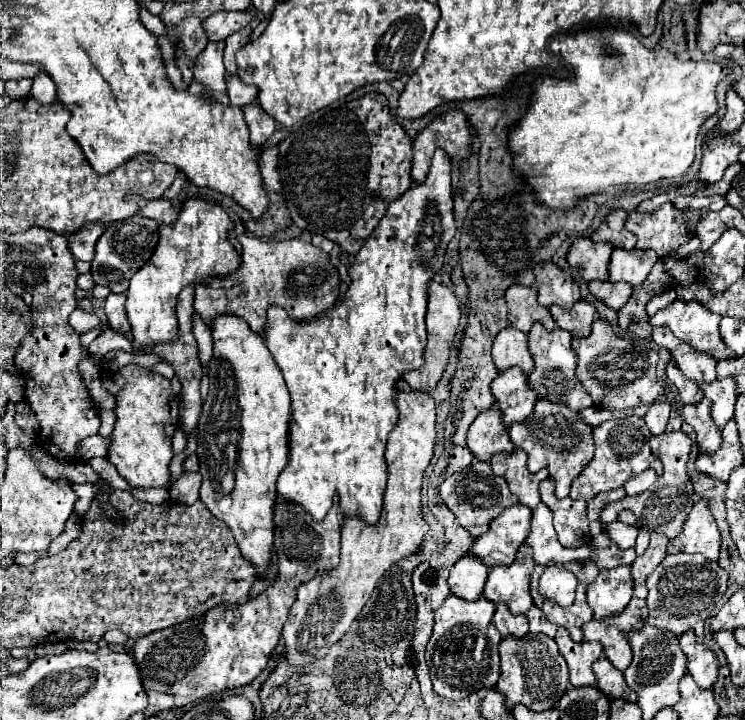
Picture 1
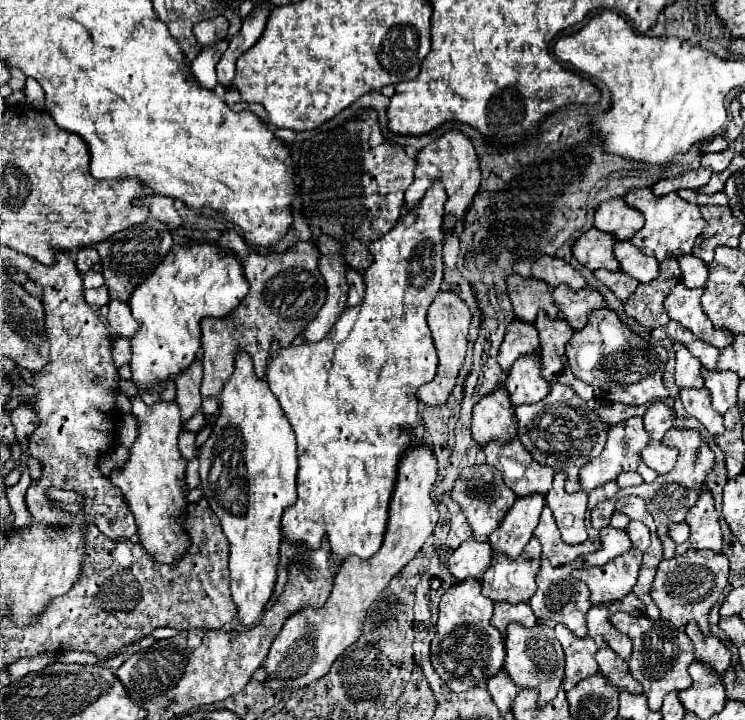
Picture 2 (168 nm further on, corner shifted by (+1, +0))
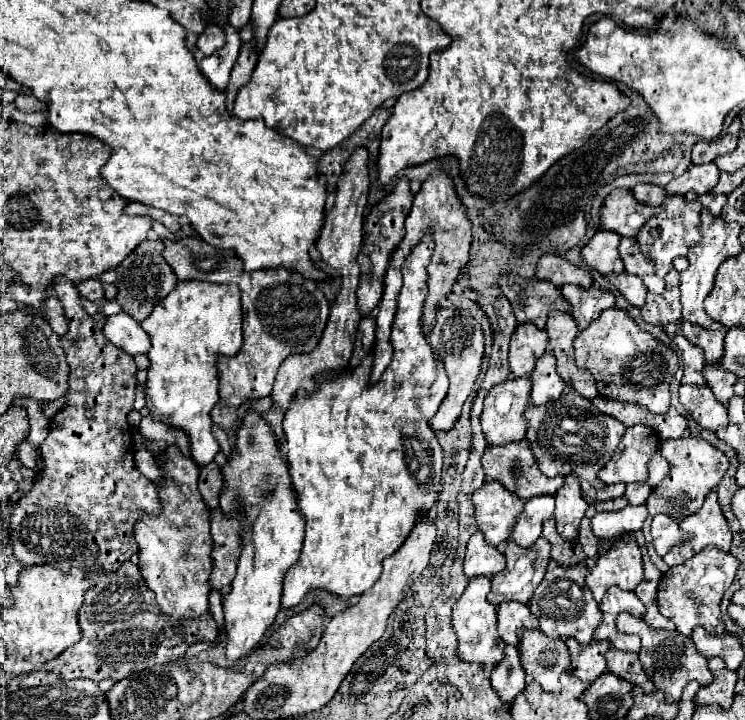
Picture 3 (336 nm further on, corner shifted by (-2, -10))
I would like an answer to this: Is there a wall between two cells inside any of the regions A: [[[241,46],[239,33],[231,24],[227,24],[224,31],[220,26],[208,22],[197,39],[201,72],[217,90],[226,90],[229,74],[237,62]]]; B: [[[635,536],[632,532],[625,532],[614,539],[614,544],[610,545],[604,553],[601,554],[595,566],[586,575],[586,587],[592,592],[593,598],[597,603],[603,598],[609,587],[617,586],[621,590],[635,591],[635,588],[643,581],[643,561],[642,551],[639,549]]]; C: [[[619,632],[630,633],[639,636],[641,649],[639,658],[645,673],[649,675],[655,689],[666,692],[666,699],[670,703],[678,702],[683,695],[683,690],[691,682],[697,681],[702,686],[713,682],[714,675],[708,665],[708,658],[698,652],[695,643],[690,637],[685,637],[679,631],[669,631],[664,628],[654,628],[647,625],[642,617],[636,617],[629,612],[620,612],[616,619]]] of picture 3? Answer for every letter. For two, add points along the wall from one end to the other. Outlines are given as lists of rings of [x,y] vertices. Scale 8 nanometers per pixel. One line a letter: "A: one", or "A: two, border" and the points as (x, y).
A: two, border (225, 31), (225, 43), (220, 49), (201, 57)
B: one
C: one

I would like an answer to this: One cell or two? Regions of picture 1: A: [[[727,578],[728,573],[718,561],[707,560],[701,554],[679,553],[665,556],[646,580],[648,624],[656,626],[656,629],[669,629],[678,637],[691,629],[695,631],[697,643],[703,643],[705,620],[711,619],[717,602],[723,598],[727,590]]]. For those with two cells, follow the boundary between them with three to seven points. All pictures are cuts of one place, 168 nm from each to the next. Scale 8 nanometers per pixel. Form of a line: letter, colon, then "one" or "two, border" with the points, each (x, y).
A: one

